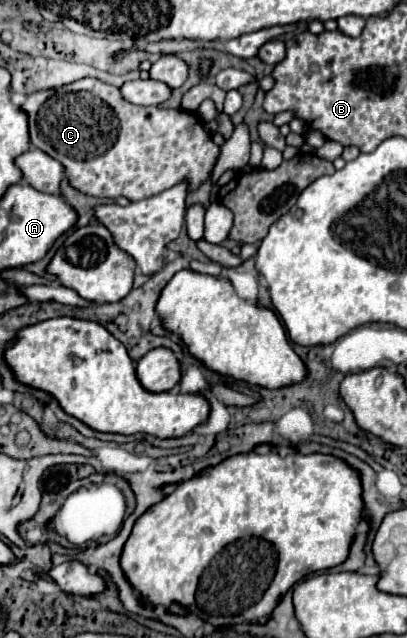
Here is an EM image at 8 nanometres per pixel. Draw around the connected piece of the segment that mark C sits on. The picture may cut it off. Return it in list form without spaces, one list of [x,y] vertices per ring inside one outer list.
[[[82,78],[54,90],[38,90],[30,94],[20,108],[28,114],[30,144],[58,160],[64,166],[70,186],[88,196],[126,196],[128,200],[142,200],[156,196],[178,182],[186,182],[190,186],[188,192],[192,192],[210,178],[220,154],[220,146],[214,142],[214,136],[206,132],[202,118],[196,112],[130,104],[122,100],[116,86],[98,78]]]

